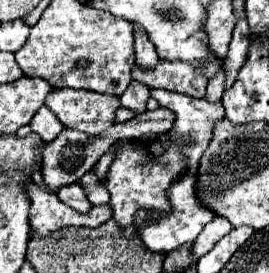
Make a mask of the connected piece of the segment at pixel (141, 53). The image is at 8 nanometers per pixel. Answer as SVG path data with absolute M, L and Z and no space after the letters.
M135 27L135 57L137 57L137 65L143 67L145 71L151 71L151 67L159 63L155 45L151 45L147 33L141 27Z

